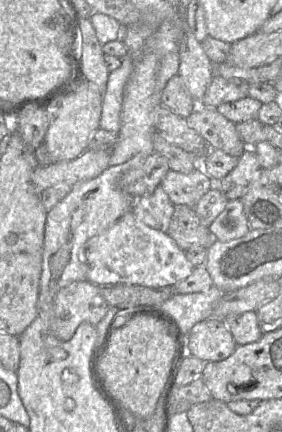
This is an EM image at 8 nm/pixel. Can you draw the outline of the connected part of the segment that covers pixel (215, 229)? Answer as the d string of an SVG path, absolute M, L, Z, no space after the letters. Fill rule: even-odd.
M241 199L229 200L224 210L209 226L214 239L220 241L243 237L250 229Z

